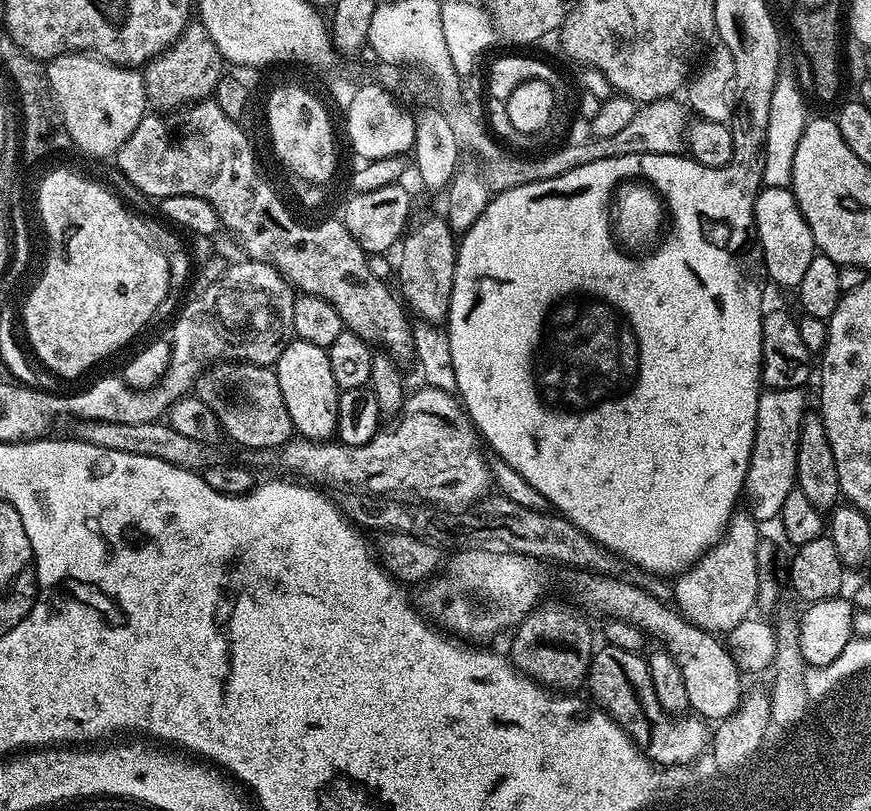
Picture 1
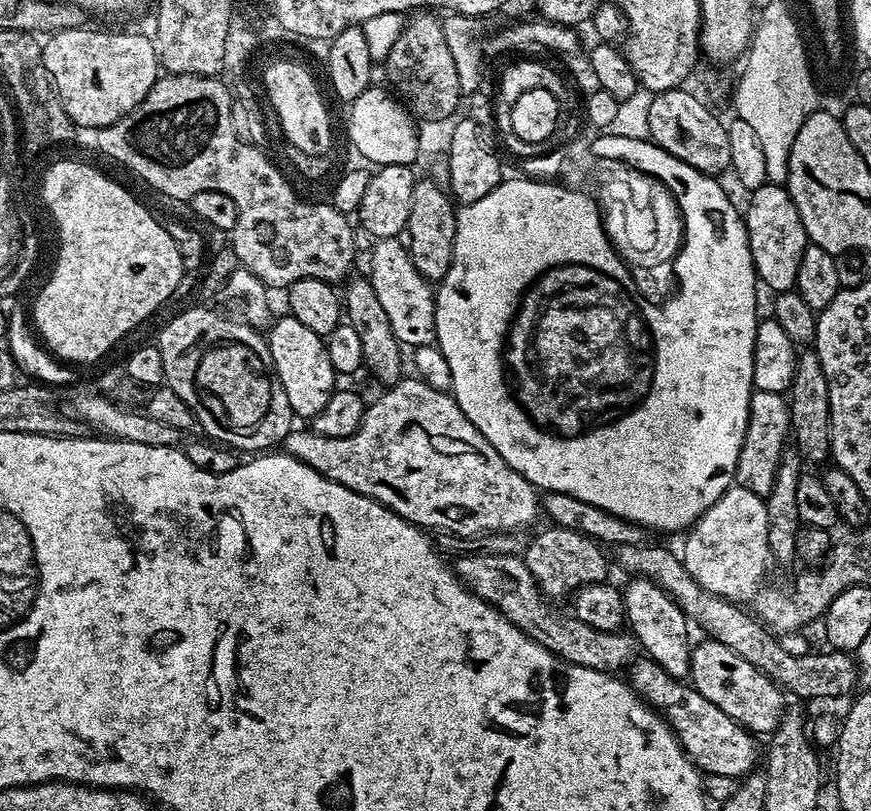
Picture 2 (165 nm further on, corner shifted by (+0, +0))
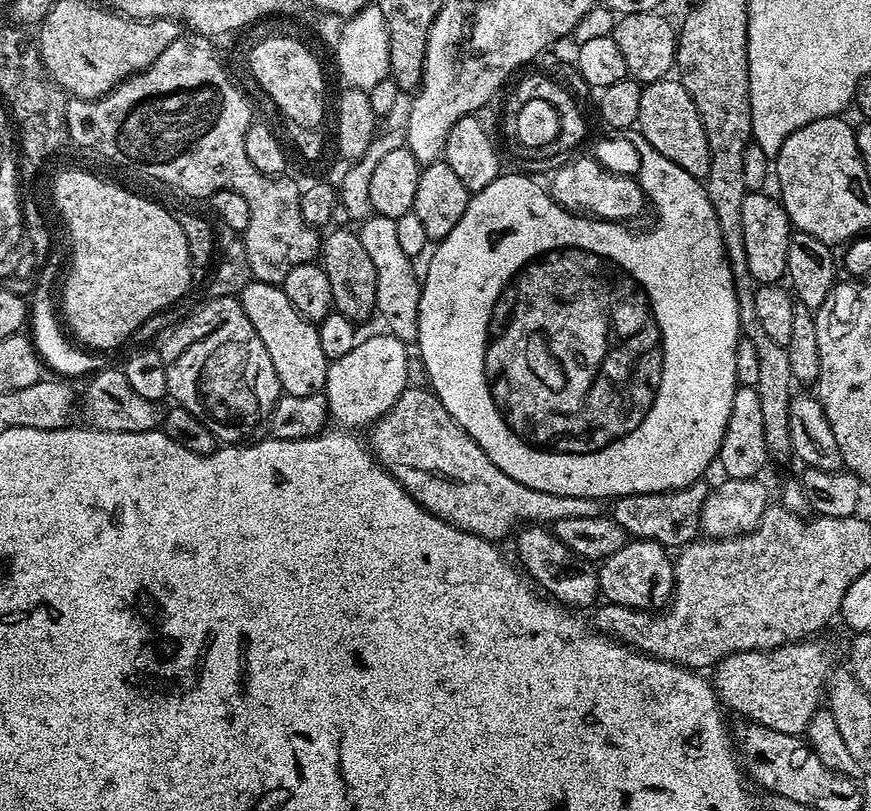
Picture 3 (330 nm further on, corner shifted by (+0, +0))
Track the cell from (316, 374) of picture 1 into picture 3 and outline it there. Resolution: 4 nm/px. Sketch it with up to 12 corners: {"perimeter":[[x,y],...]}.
{"perimeter":[[252,280],[239,311],[258,330],[281,389],[324,392],[317,325],[279,284]]}

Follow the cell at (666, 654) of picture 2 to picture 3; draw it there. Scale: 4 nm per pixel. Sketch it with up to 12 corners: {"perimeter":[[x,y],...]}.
{"perimeter":[[629,539],[602,561],[607,603],[647,613],[676,586],[669,549]]}

